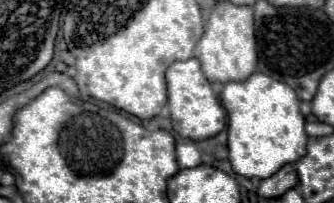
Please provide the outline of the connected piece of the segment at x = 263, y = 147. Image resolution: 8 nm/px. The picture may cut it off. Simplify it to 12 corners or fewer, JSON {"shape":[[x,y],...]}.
{"shape":[[263,73],[223,85],[229,161],[267,179],[305,155],[297,93]]}

